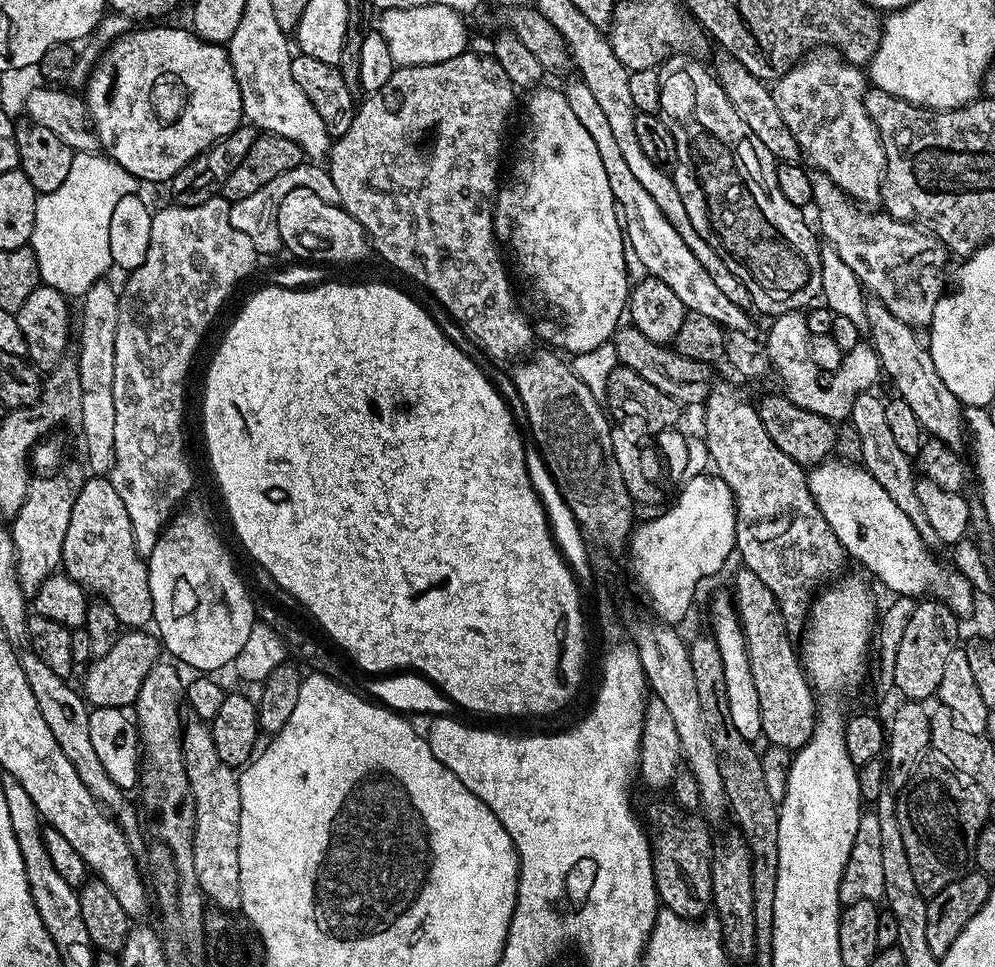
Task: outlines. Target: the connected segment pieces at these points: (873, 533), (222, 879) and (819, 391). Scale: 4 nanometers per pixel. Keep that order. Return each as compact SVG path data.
M829 458L824 460L818 465L813 465L809 472L807 473L808 485L810 486L811 496L815 500L815 504L818 506L820 511L822 511L822 516L826 518L826 522L830 523L830 528L833 530L834 534L837 535L838 540L841 542L845 553L852 559L852 557L860 564L862 564L886 589L892 591L893 595L897 597L910 596L913 598L920 598L926 595L932 595L935 599L940 600L948 606L953 613L955 613L957 619L968 618L972 614L973 610L973 598L974 598L974 588L970 586L969 580L971 580L965 573L961 572L959 569L950 566L950 568L944 566L940 561L934 557L935 553L923 542L918 534L918 530L914 528L914 524L908 515L901 510L898 505L891 499L886 490L877 482L876 478L869 474L869 472L862 466L857 466L855 464L850 464L849 462L844 462L839 458Z
M195 718L189 721L182 728L182 754L192 797L196 799L194 874L198 874L198 886L215 907L236 914L240 912L240 782L234 769L218 758L211 727Z
M803 311L783 312L781 316L771 321L772 329L768 332L766 347L768 359L774 372L780 375L784 383L783 391L789 400L800 408L810 410L820 417L826 417L832 423L838 424L847 421L856 402L852 392L857 396L871 391L878 378L881 379L882 369L880 356L875 352L871 343L861 340L858 346L845 353L844 360L839 370L834 374L834 382L829 387L821 387L818 383L820 367L812 357L813 335L808 331L808 318Z

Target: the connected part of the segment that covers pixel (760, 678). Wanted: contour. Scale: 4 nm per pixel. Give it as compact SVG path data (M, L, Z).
M741 567L736 576L734 603L746 638L750 672L758 686L758 710L762 718L762 736L776 748L800 748L812 737L818 719L818 700L804 671L801 657L792 649L794 638L786 630L782 610L770 590L749 568Z

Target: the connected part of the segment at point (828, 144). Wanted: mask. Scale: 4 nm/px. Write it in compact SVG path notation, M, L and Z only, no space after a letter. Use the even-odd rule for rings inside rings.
M817 49L808 59L796 64L787 74L775 81L771 89L777 109L799 151L812 160L816 170L830 177L855 203L864 206L878 204L883 197L887 160L880 130L874 126L865 106L865 94L868 91L865 71L859 65L849 63L835 49Z

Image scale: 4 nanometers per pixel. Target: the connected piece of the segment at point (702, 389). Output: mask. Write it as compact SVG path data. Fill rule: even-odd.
M631 326L617 328L616 335L612 337L611 342L614 349L617 350L617 358L623 367L634 370L634 374L642 374L642 378L646 378L646 382L650 382L650 386L662 390L662 394L670 394L670 398L674 398L677 404L681 406L703 405L707 401L713 371L709 365L694 358L681 356L671 347L650 342L650 338L646 338L646 334L642 334L642 330Z

